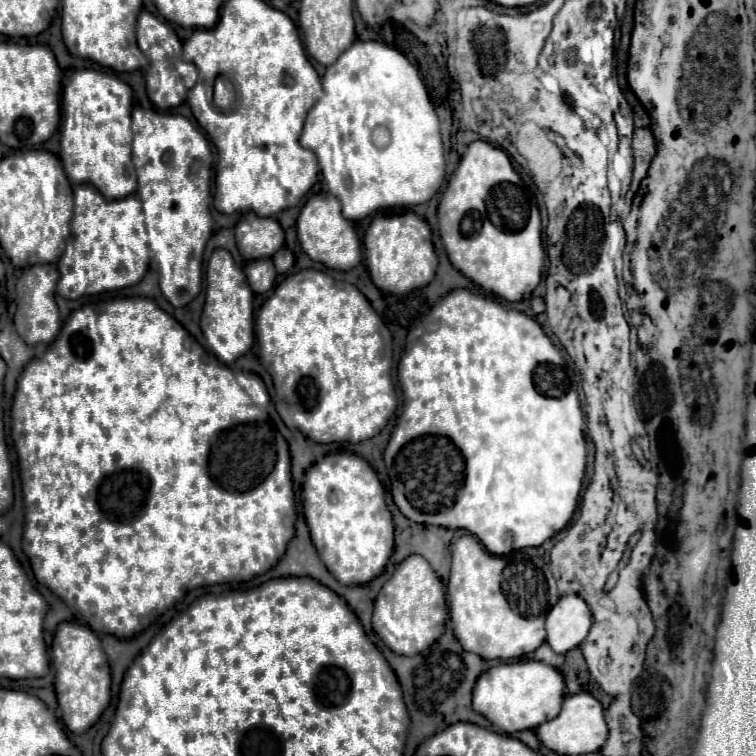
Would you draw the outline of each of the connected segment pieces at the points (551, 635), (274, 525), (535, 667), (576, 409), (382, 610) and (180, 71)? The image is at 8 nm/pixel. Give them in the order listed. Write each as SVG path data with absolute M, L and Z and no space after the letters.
M564 595L546 617L546 643L554 653L578 647L592 627L592 613L582 597Z
M115 298L74 311L44 355L32 359L24 367L12 403L12 439L18 451L26 505L22 549L30 559L36 581L56 593L72 613L84 617L96 633L110 633L124 639L138 631L142 615L154 609L170 609L188 589L226 583L226 579L230 579L230 583L250 581L272 569L294 537L296 511L288 443L268 417L269 402L268 392L258 375L238 372L220 363L214 353L206 351L152 299Z
M516 661L502 663L484 671L474 685L472 707L484 715L502 733L516 733L536 729L538 725L554 719L564 699L564 679L558 669L542 661Z
M454 289L430 309L430 313L422 319L418 327L414 327L406 335L404 357L400 359L400 365L398 365L398 381L404 393L404 407L402 407L400 419L396 421L392 437L386 445L384 463L392 481L392 501L402 515L422 525L468 529L494 555L508 555L510 551L516 551L516 549L538 547L568 525L580 501L580 489L582 489L582 479L586 469L586 441L582 431L584 415L580 409L578 391L572 389L572 385L568 385L562 353L544 335L542 327L532 317L514 309L504 309L500 303L474 295L468 289Z
M420 555L406 557L386 581L374 601L372 627L378 637L398 655L416 655L428 649L444 631L446 597L440 577L432 571L430 563Z
M142 11L138 17L136 35L138 35L140 51L150 59L150 69L146 75L146 89L148 89L150 101L158 109L178 107L186 99L188 89L192 89L198 79L198 69L194 67L194 63L186 63L186 59L184 59L184 43L188 39L180 40L162 17L156 17L148 11Z

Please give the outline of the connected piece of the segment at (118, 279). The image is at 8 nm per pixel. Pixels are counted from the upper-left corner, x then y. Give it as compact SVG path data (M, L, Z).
M74 187L74 217L70 221L70 243L58 261L58 295L78 299L104 291L136 285L148 269L148 243L142 205L136 197L106 199L96 187Z

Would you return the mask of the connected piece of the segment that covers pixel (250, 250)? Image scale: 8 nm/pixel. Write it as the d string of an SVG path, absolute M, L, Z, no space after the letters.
M248 211L234 227L236 243L244 259L272 257L284 245L284 231L272 217L258 217Z

